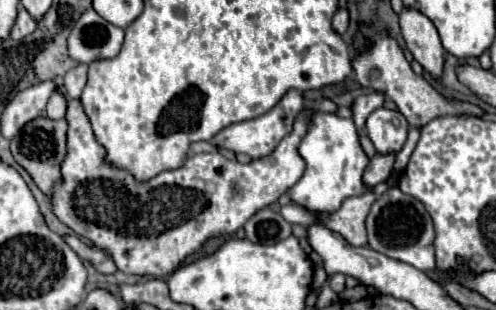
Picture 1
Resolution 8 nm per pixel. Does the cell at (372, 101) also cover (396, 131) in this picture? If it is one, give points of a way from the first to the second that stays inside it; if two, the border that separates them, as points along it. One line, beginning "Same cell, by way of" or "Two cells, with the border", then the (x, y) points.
Two cells, with the border (365, 131), (365, 125), (368, 116), (372, 112), (374, 112), (374, 110), (377, 110), (378, 108), (382, 107)

